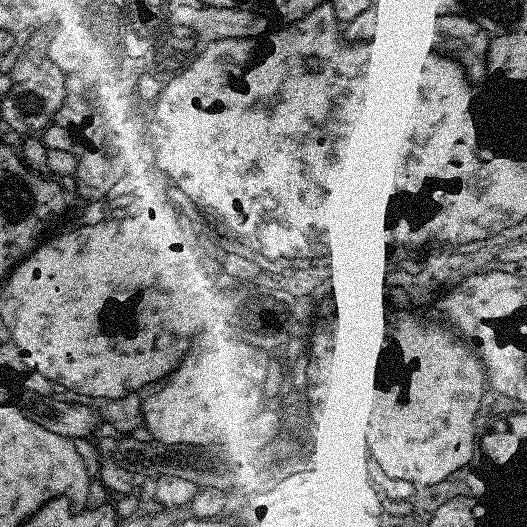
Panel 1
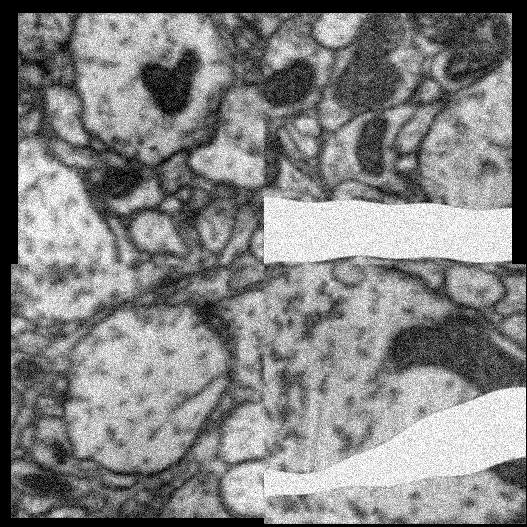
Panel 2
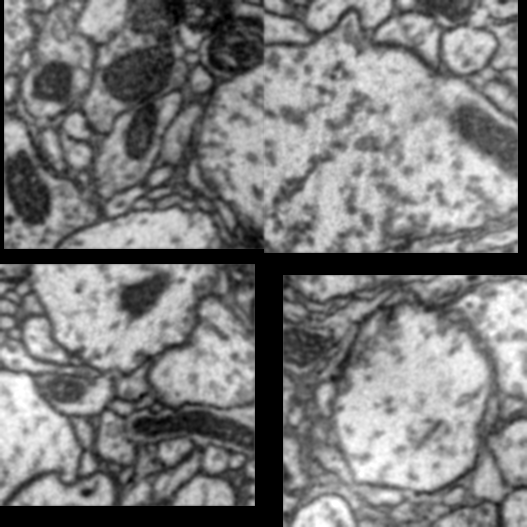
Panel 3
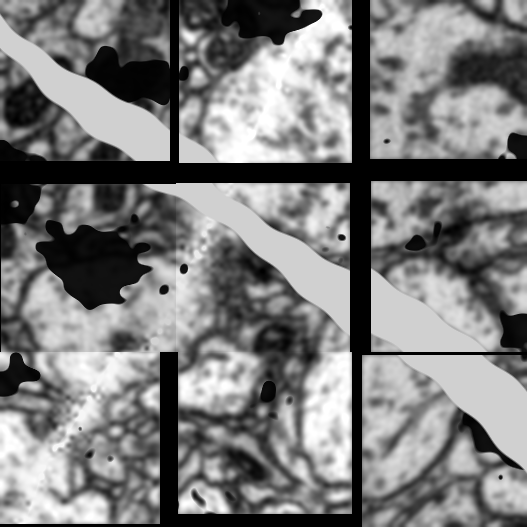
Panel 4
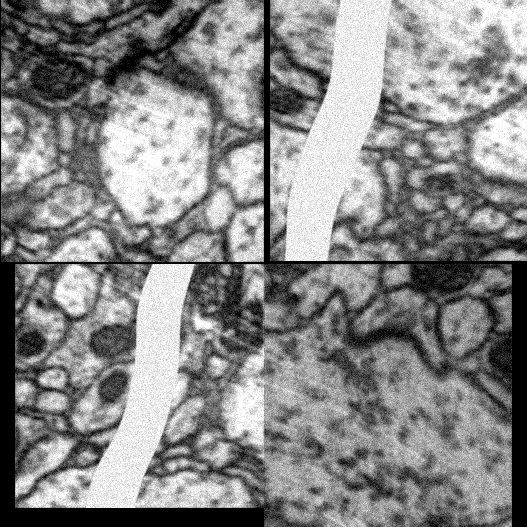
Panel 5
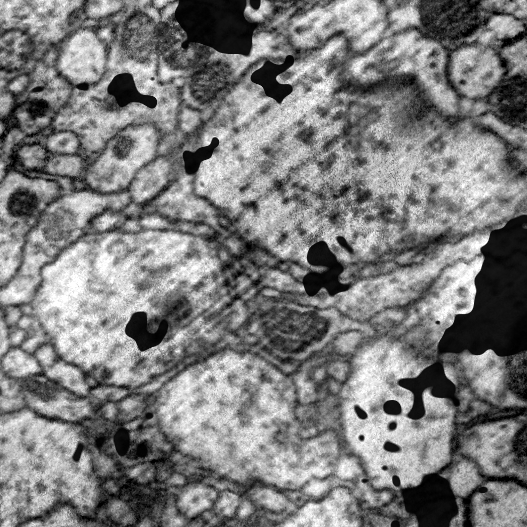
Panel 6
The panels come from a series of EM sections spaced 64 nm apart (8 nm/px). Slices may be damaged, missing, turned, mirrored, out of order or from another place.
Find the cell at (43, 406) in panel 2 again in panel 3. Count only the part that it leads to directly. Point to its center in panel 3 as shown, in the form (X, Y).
(324, 392)

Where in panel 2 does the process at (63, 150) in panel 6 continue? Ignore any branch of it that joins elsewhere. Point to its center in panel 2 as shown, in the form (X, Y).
(308, 127)

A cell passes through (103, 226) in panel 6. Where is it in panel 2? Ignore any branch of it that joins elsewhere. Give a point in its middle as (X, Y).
(344, 194)

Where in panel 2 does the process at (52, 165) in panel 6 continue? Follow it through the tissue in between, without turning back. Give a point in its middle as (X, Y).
(308, 146)

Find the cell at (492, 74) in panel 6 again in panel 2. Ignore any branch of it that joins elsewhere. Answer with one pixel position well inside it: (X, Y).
(469, 285)

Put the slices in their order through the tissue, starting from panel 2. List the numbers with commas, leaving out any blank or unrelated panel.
2, 4, 3, 1, 5, 6

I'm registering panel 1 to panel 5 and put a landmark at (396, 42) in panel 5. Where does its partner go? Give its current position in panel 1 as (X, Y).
(51, 321)

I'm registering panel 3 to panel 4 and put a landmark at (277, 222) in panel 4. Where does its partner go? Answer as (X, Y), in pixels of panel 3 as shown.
(257, 221)

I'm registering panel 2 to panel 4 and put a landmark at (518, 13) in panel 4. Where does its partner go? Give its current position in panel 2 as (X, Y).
(464, 299)

